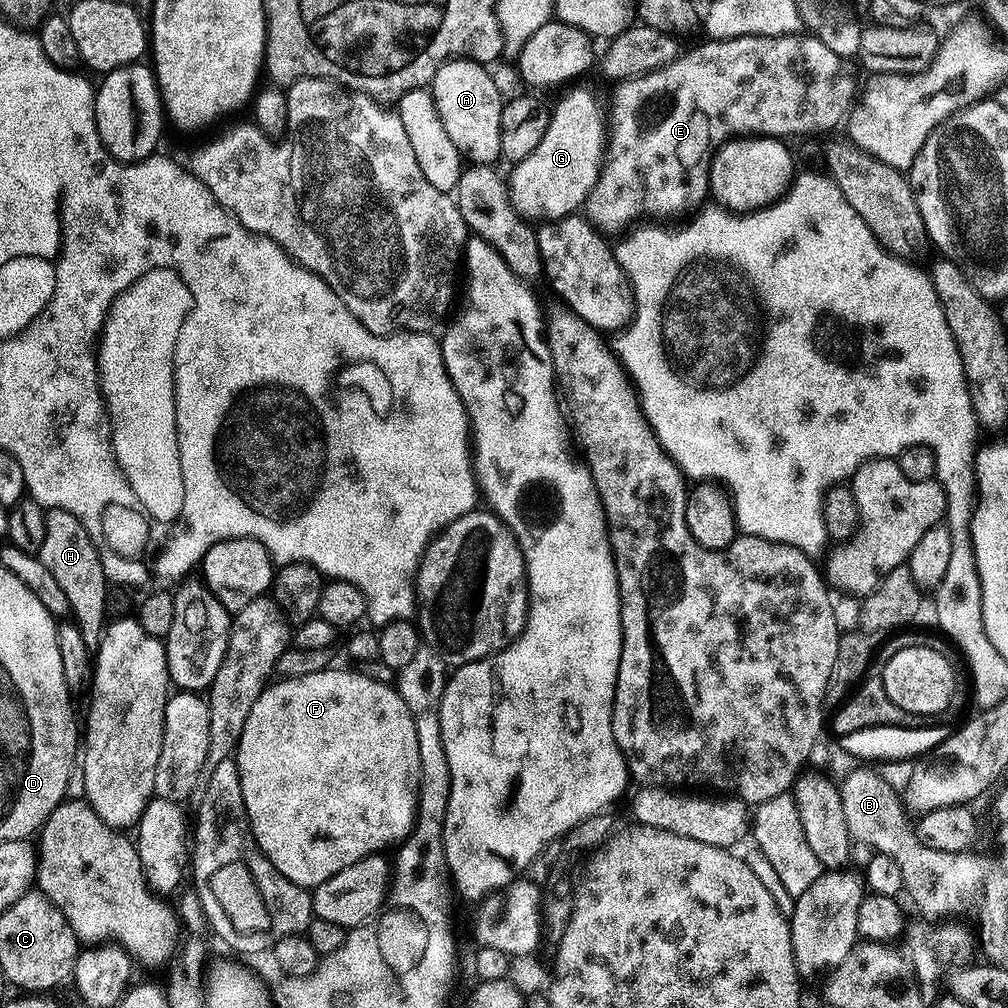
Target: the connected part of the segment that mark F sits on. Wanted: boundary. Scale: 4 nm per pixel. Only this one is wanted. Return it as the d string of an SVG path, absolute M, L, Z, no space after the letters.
M329 666L318 674L306 674L306 678L293 680L281 679L280 684L269 683L264 692L254 702L254 710L250 710L250 718L246 718L246 726L242 730L240 745L236 747L234 759L238 766L238 774L242 782L242 798L246 802L248 820L252 824L252 833L256 845L267 856L268 861L290 882L300 884L309 890L334 878L338 870L346 870L346 866L354 866L367 856L383 853L384 848L399 845L412 835L412 826L416 822L416 799L420 789L420 759L418 758L418 734L414 730L414 716L399 691L380 680L371 680L360 672L343 672L337 666Z

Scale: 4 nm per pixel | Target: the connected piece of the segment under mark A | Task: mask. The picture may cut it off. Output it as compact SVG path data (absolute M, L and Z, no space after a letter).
M449 58L436 71L430 85L442 126L446 126L446 134L450 134L450 142L454 142L461 157L472 164L495 165L501 159L500 115L504 100L495 78L488 71L476 60Z

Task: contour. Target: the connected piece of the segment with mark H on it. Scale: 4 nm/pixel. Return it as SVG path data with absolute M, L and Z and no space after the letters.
M49 508L45 511L44 517L46 538L42 538L39 560L50 570L59 588L66 594L71 619L82 634L82 638L90 646L99 645L100 637L104 635L106 627L104 611L108 608L108 588L110 589L104 563L100 561L100 555L90 534L86 534L82 522L78 522L74 514L61 508Z

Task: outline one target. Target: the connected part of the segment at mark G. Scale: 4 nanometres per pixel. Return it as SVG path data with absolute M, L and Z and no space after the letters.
M568 92L556 108L551 109L548 117L548 129L542 134L542 142L538 142L538 150L534 154L522 158L515 163L512 177L507 177L508 191L512 204L521 216L532 222L551 222L563 220L571 216L587 200L589 192L596 184L602 167L602 157L606 152L606 132L600 129L600 116L596 113L596 100L588 92Z

